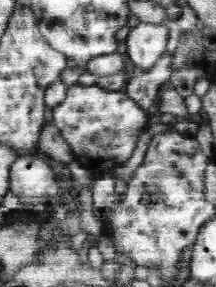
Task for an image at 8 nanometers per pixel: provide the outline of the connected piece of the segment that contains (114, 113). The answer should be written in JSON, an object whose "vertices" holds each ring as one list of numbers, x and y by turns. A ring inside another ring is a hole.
{"vertices":[[74,85,67,90,66,98,62,104,53,109,53,123,60,129,64,140,69,144,75,160,94,175,104,171,114,170,127,162,136,148,136,130,146,129,146,122,153,110,144,109,127,96,126,92,105,90,97,85]]}

